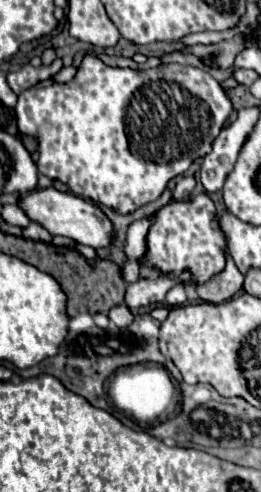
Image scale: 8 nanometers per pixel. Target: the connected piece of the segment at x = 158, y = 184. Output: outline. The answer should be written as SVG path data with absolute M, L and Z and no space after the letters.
M84 54L80 68L76 70L76 76L70 82L24 90L22 94L18 94L18 102L16 102L16 118L18 118L20 134L32 136L38 142L38 154L40 154L38 172L66 184L76 196L86 198L86 200L90 198L94 204L112 208L118 214L130 214L142 206L154 202L156 198L160 198L160 194L166 190L166 184L174 176L184 174L194 160L198 160L210 152L212 140L218 136L220 128L224 126L224 122L230 114L232 114L232 104L230 104L228 94L220 88L220 84L206 70L192 68L192 66L180 66L180 64L162 64L158 68L152 68L146 72L144 70L132 70L132 68L112 68L112 66L106 66L100 58L96 58L92 54Z

